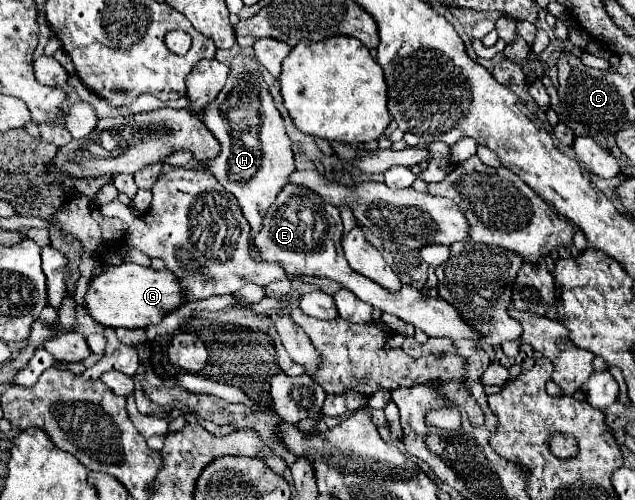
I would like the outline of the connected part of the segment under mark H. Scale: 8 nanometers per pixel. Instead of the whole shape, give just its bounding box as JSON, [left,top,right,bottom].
[193,56,295,238]

